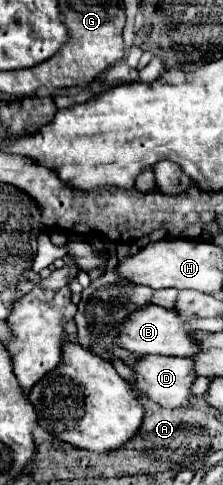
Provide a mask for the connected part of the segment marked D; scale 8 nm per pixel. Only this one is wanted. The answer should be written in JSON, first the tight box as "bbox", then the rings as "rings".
{"bbox":[132,357,196,407],"rings":[[[136,357],[132,365],[134,383],[132,389],[136,389],[142,397],[148,397],[150,401],[162,405],[162,407],[186,407],[190,403],[190,385],[196,379],[194,375],[194,363],[190,357]]]}

